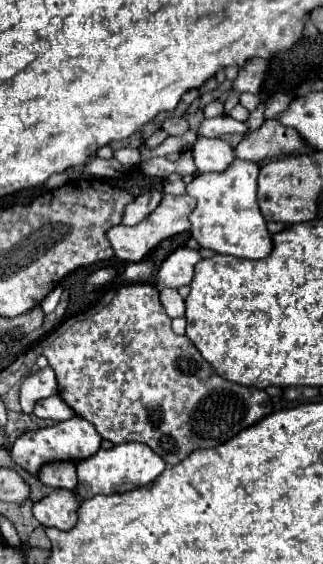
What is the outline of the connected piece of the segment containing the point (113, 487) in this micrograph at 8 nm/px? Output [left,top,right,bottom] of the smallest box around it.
[76,443,166,499]

